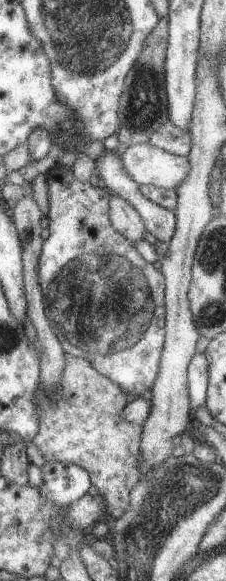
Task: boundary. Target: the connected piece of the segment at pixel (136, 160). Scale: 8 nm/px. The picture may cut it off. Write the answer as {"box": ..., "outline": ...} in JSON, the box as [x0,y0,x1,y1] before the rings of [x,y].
{"box":[121,144,189,189],"outline":[[[133,144],[121,154],[125,169],[137,183],[163,189],[177,189],[189,173],[186,156],[178,156],[160,147]]]}

